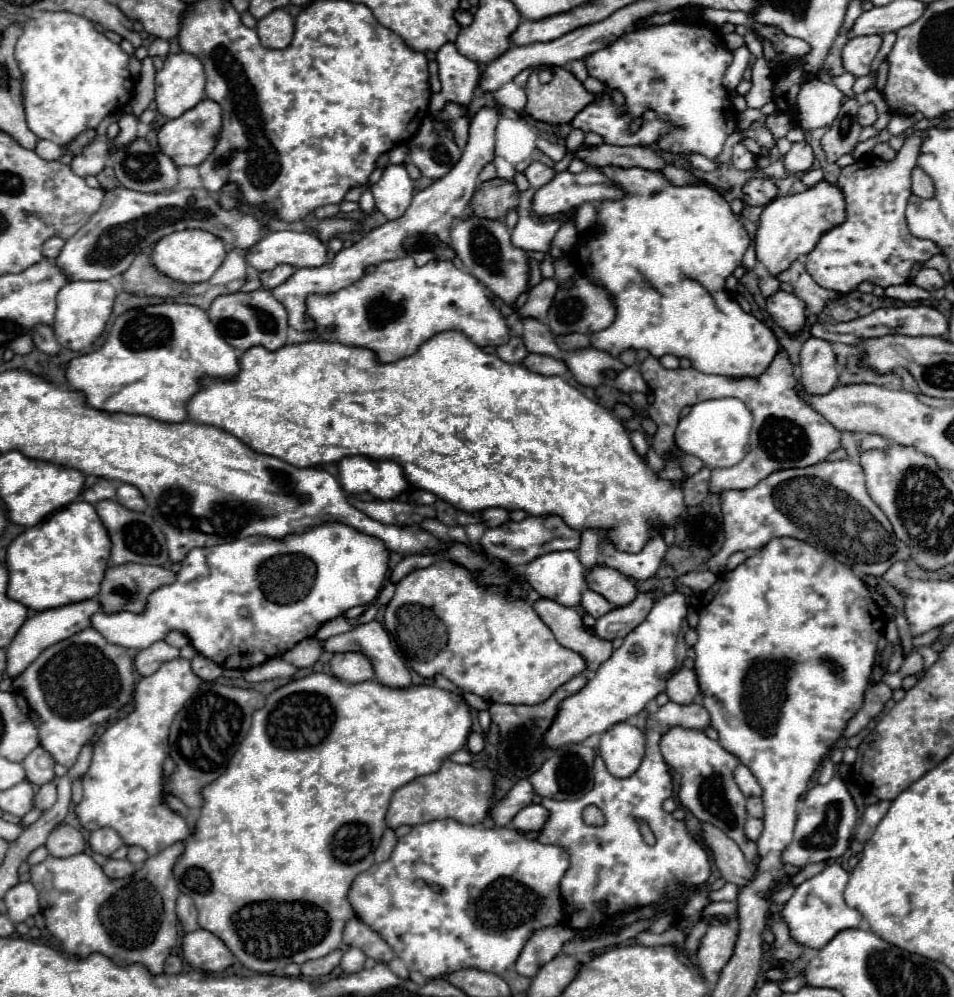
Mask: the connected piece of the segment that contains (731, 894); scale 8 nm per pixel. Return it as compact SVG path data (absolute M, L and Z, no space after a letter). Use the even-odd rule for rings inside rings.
M726 883L723 888L718 891L711 891L709 898L712 902L717 901L734 901L737 898L738 887L732 883Z

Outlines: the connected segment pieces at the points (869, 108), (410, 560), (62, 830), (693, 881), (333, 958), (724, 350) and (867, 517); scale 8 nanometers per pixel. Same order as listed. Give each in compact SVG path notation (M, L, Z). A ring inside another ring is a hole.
M862 105L860 109L858 109L858 123L860 123L860 127L870 127L870 125L874 125L874 121L876 121L876 109L874 109L874 105Z
M406 555L406 557L394 567L390 581L398 583L398 581L400 581L404 575L408 575L410 571L428 567L428 565L432 565L432 563L434 563L434 555Z
M60 825L50 833L46 847L54 857L70 857L70 855L82 853L86 847L86 841L78 829L70 825Z
M668 701L666 705L658 707L658 711L648 713L648 721L646 721L646 755L642 759L642 765L638 767L638 771L626 779L614 777L608 773L604 761L600 755L596 755L594 761L594 787L592 791L588 791L582 799L576 801L554 801L554 799L542 799L542 805L550 811L550 817L546 821L546 825L542 827L542 831L538 833L538 841L540 843L552 843L552 845L562 845L564 849L568 849L570 853L570 863L572 867L566 871L564 879L560 881L560 895L562 895L562 909L564 909L564 923L576 931L590 931L590 929L598 929L600 925L604 925L608 919L612 919L616 913L630 913L636 911L638 907L650 905L650 903L658 903L664 887L668 887L668 895L674 893L674 883L682 881L686 883L686 887L702 887L708 877L710 877L710 857L704 845L700 845L686 829L684 821L676 821L672 817L672 813L666 813L662 809L662 801L668 799L674 791L674 781L672 781L672 773L670 767L666 767L666 761L662 759L660 753L660 739L666 731L670 731L670 727L690 727L694 731L704 731L706 727L710 727L710 715L702 705L680 705L674 701ZM588 805L596 805L598 809L602 809L606 823L604 825L586 825L582 821L582 811ZM636 819L644 819L648 821L654 837L656 837L656 845L646 845Z
M336 949L334 953L322 957L322 959L316 959L316 961L306 961L302 965L302 975L304 977L322 977L322 975L328 975L332 973L334 967L340 965L340 959L342 959L342 951Z
M594 167L594 169L602 171L604 175L610 175L610 179L614 179L614 183L622 183L622 187L626 187L626 199L614 199L614 203L602 203L598 207L598 225L602 227L602 231L594 233L592 237L582 237L580 243L574 249L574 255L577 257L578 254L577 260L580 273L584 277L588 277L594 285L604 287L608 291L614 307L616 307L616 319L614 319L614 323L602 331L590 335L590 344L592 347L594 349L600 349L600 351L604 351L604 353L608 353L612 357L620 357L620 353L624 353L628 349L634 349L634 351L644 349L644 351L648 351L656 359L660 359L664 355L674 355L678 359L686 357L686 359L692 361L692 367L694 369L704 371L704 373L710 373L710 375L726 375L728 379L742 379L742 375L762 375L762 371L766 371L766 367L770 367L770 359L774 359L774 355L778 353L780 343L778 343L774 331L768 325L764 325L762 321L758 321L751 313L740 309L740 305L728 295L728 291L724 287L726 285L726 277L732 275L738 265L742 265L744 251L750 245L750 237L748 237L744 225L730 211L730 203L716 189L712 189L706 183L700 183L700 185L682 185L682 187L672 185L662 175L662 171L642 171L642 167L630 167L630 171L622 171L622 167ZM686 278L700 281L708 291L706 289L678 289L678 283L686 283Z
M822 461L804 469L774 471L756 487L720 493L724 515L724 547L706 561L706 569L722 573L726 559L744 549L762 549L774 537L794 537L832 553L854 573L884 575L894 561L908 559L910 549L894 537L882 509L870 499L858 461Z

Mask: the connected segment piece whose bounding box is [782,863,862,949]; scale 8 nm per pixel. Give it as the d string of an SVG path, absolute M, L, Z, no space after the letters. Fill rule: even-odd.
M834 863L834 865L828 865L820 875L808 879L796 887L794 895L782 909L782 917L788 923L790 933L798 943L812 947L812 949L822 949L826 943L830 943L830 939L834 939L834 935L838 935L838 931L856 929L860 925L862 915L858 911L850 909L842 897L848 877L850 877L850 873L844 871L842 865Z

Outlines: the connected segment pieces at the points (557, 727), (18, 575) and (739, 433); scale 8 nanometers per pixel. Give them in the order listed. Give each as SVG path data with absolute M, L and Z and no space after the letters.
M682 593L662 595L648 617L624 637L624 643L610 655L606 663L602 663L594 675L582 687L582 691L566 697L558 705L558 715L546 731L546 749L554 751L566 743L580 743L594 733L604 733L612 725L626 721L632 715L638 715L646 709L646 705L666 689L668 677L676 671L676 645L678 635L684 627L688 611L688 602Z
M80 499L70 503L68 507L58 509L42 523L26 529L10 543L6 557L6 567L10 571L8 597L18 603L24 603L28 609L34 611L44 611L84 599L94 599L98 597L100 583L104 579L104 571L108 565L110 565L110 537L106 535L106 529L102 527L98 513L94 511L94 505Z
M726 397L726 399L714 399L714 401L702 401L690 407L690 413L684 415L676 427L676 445L696 455L704 461L706 467L732 467L746 455L748 445L748 433L752 427L752 413L746 409L746 405L740 399Z

